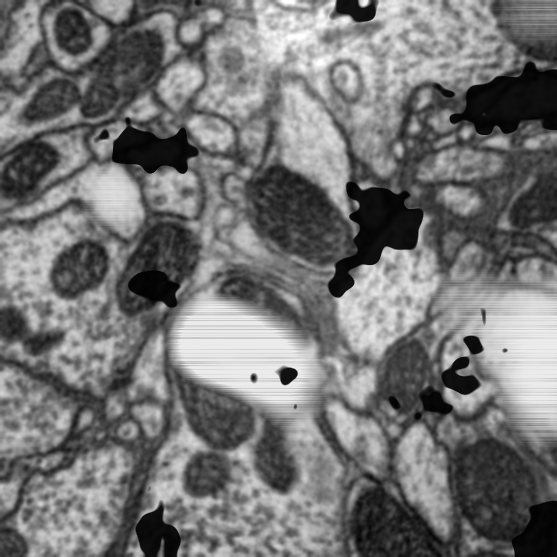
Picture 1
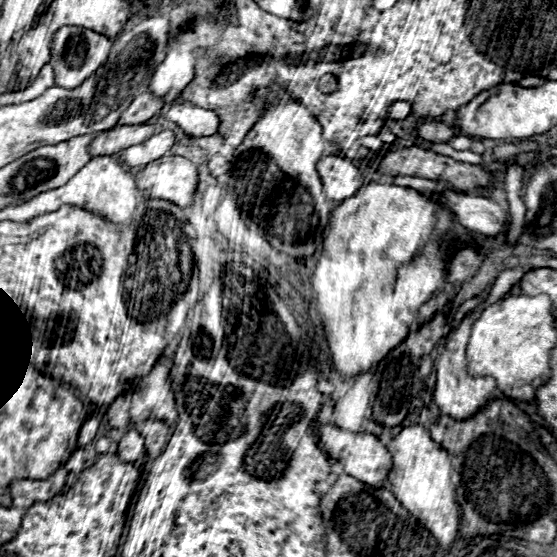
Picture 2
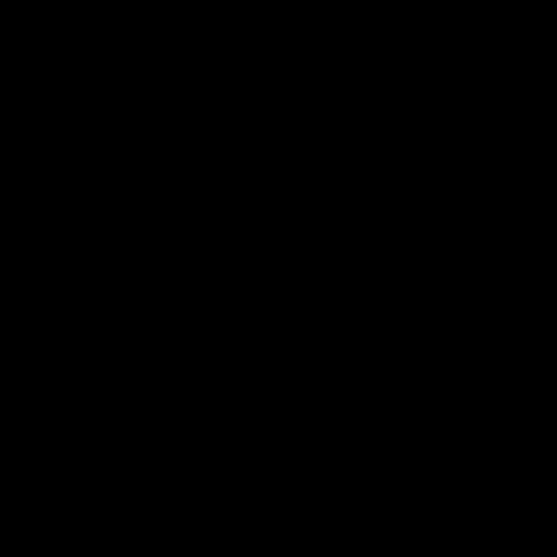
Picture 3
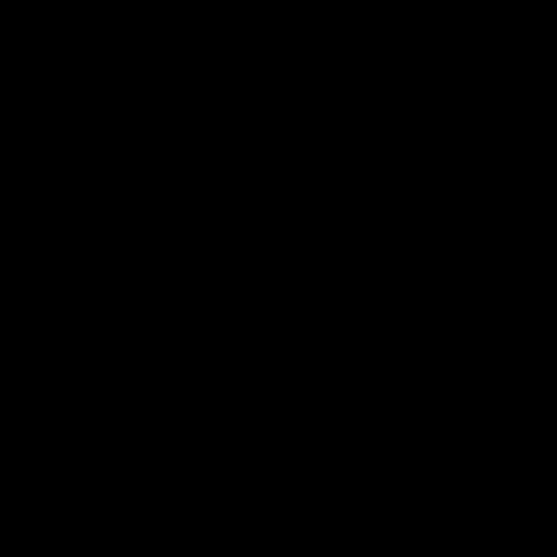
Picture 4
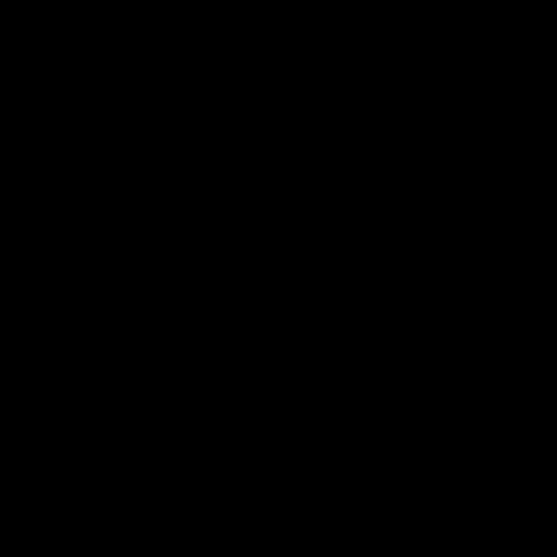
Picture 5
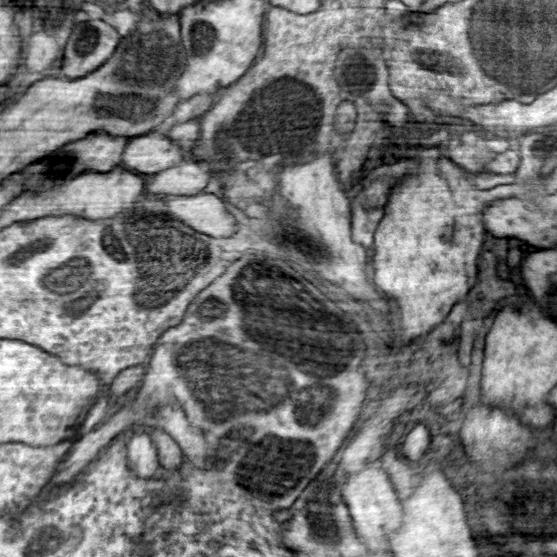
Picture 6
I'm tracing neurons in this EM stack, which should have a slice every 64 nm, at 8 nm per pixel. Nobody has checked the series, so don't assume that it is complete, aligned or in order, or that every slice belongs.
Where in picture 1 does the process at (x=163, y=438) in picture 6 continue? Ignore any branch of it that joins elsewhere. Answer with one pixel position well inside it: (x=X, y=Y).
(x=153, y=417)

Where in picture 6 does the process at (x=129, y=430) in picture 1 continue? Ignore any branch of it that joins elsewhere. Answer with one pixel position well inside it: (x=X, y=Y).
(x=141, y=454)

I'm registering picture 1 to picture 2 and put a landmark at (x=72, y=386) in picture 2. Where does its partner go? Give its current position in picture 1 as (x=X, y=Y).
(x=67, y=384)

